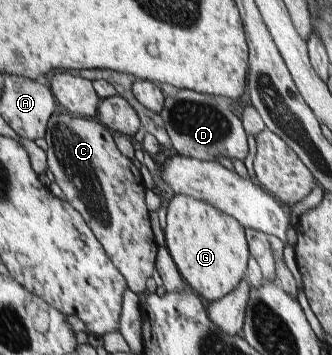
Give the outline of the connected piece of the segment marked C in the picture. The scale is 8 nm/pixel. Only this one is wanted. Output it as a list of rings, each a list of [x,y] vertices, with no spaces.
[[[73,114],[54,115],[49,120],[45,139],[48,144],[47,168],[54,181],[54,188],[81,213],[82,219],[85,219],[94,236],[101,241],[102,248],[108,253],[109,259],[128,281],[130,290],[142,297],[148,292],[146,281],[148,277],[152,277],[154,267],[157,267],[156,251],[158,249],[154,243],[152,227],[150,227],[150,215],[146,209],[148,205],[144,203],[144,193],[148,193],[148,190],[142,183],[140,171],[130,161],[130,157],[124,157],[124,153],[116,147],[117,143],[114,143],[109,129],[100,125],[94,118]]]

